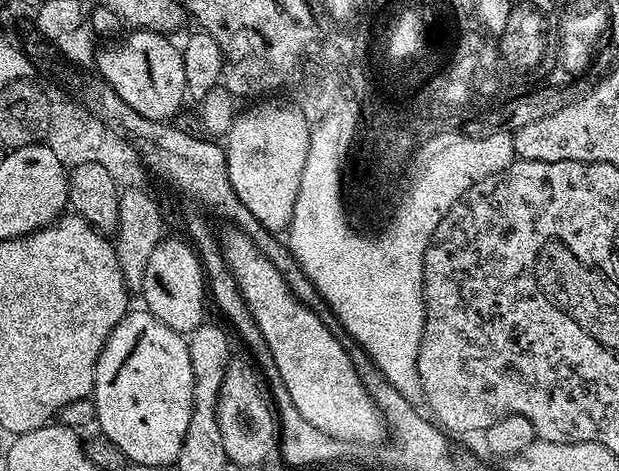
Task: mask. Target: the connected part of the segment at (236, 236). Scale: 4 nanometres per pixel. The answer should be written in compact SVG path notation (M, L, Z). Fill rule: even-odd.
M231 227L225 230L222 233L224 257L229 266L240 265L236 282L254 315L254 323L258 323L258 331L262 331L262 339L266 339L266 347L270 347L274 367L278 367L286 391L290 391L296 412L332 438L357 439L372 437L383 429L385 432L386 422L342 343L334 339L318 315L303 304L289 278L280 274L279 267L269 256L258 252L242 231Z

